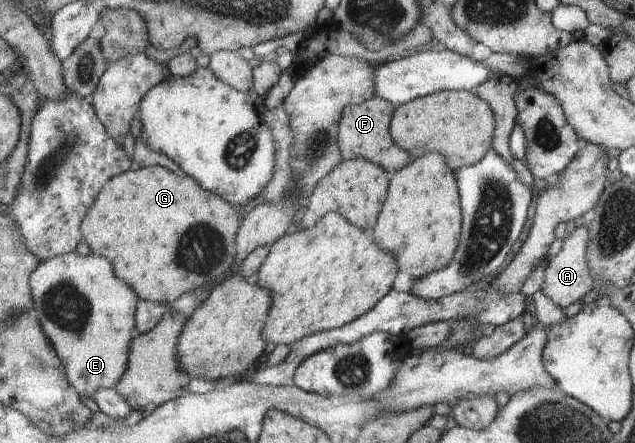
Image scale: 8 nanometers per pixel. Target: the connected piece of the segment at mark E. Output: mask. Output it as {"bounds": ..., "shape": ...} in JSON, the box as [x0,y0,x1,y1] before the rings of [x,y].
{"bounds":[33,254,141,399],"shape":[[[67,254],[42,262],[33,274],[34,315],[65,364],[72,386],[82,395],[94,399],[105,388],[116,388],[129,371],[133,342],[138,334],[137,314],[141,295],[128,282],[118,278],[113,263],[100,255]]]}

